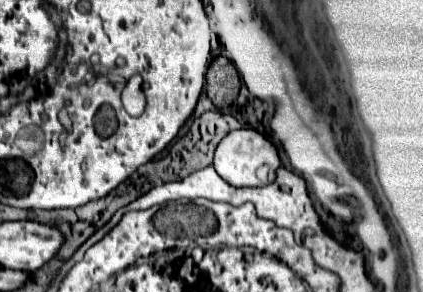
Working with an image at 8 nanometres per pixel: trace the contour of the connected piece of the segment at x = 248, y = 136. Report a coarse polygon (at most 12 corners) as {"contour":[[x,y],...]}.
{"contour":[[235,129],[213,167],[233,187],[263,187],[279,169],[275,145],[255,129]]}

